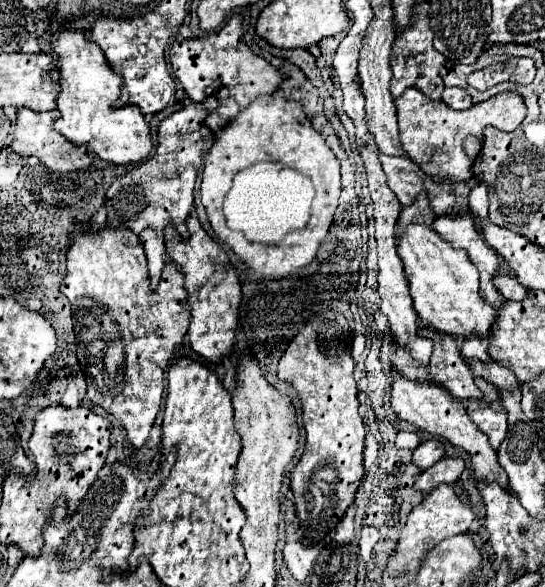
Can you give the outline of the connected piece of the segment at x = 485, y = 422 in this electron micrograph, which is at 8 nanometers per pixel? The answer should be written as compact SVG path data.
M481 377L475 379L475 385L483 391L481 399L467 399L465 407L471 421L489 437L493 449L497 449L507 433L507 413L501 407L499 391L495 385L485 383Z

